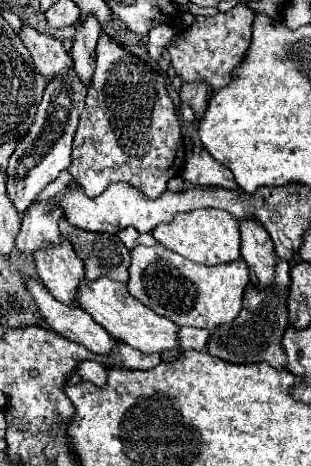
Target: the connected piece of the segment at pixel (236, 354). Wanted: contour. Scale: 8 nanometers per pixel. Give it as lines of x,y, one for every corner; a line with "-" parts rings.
279,261
275,273
277,273
277,281
265,291
257,291
253,285
245,287
241,313
237,315
235,321
225,323
211,333
209,343
207,343
209,355
215,355
229,363
265,361
277,369
283,369
287,365
287,353
281,341
287,329
287,295
289,295
289,285
291,285
289,263

